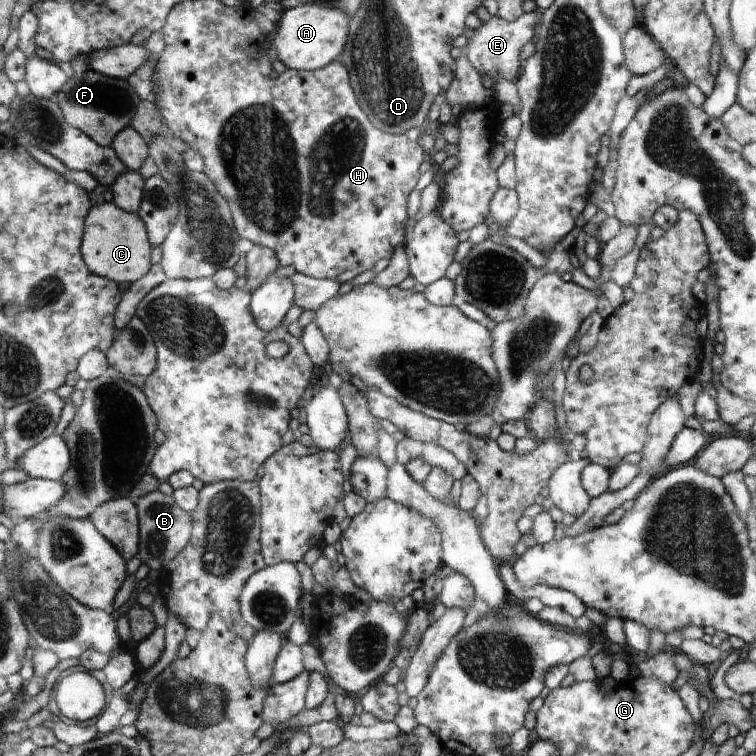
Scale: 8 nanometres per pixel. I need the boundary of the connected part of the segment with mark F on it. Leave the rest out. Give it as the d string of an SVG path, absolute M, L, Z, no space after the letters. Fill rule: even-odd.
M76 54L68 62L72 74L68 75L66 84L54 99L68 123L84 131L101 147L110 147L114 144L115 137L131 126L141 98L138 98L135 88L126 79L104 76L99 71L92 70L89 62L88 56L82 54Z

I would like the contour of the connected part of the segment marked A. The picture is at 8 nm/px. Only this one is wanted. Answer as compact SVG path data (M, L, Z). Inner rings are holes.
M316 3L286 9L271 38L271 47L276 50L278 60L285 64L286 68L301 71L322 69L323 66L336 61L336 56L342 52L350 22L350 16L342 10L316 6Z

